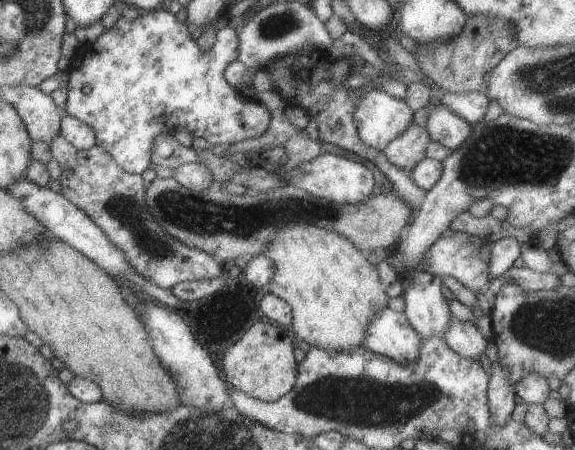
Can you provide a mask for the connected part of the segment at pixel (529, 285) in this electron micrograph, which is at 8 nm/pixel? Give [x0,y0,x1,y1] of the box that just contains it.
[486,268,558,294]

